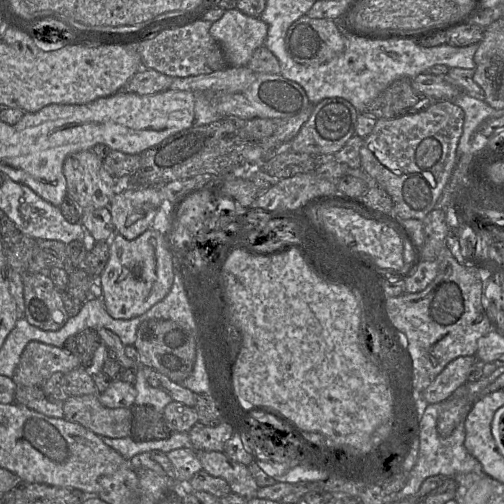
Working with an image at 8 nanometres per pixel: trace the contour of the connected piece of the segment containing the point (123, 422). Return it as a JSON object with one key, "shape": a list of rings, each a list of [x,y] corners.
{"shape":[[[97,394],[70,396],[63,402],[63,418],[81,424],[100,437],[124,438],[130,436],[132,408],[107,408],[100,403]]]}

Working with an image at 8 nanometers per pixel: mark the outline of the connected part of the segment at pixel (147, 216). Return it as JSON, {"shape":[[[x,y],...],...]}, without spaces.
{"shape":[[[118,188],[108,206],[114,229],[134,240],[150,228],[162,202],[159,188]]]}

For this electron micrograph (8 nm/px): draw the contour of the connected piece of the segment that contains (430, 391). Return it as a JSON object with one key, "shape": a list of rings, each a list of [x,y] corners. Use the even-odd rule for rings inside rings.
{"shape":[[[477,355],[458,357],[451,361],[424,391],[427,404],[440,404],[449,399],[475,369],[482,369],[485,363]]]}

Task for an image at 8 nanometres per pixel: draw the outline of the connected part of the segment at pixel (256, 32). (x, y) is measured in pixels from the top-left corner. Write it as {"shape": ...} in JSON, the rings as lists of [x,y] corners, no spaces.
{"shape":[[[234,8],[210,28],[211,36],[219,43],[227,66],[243,67],[254,51],[265,44],[268,25],[260,17],[252,17]]]}

